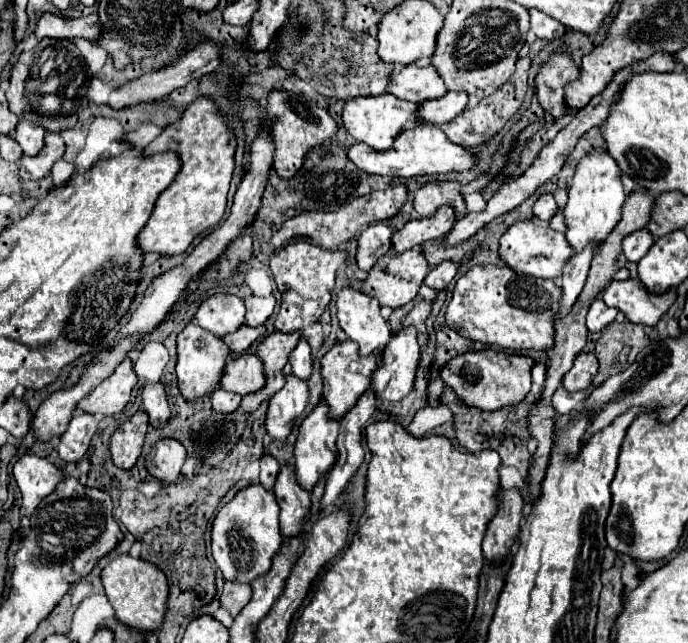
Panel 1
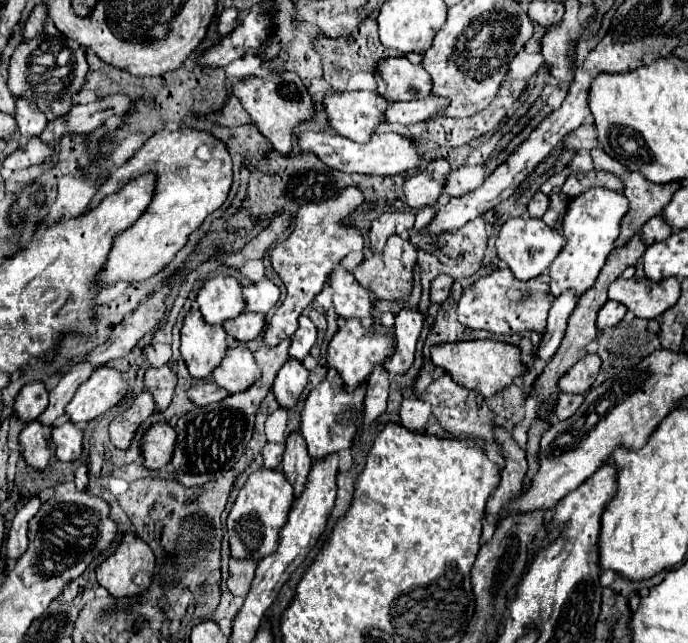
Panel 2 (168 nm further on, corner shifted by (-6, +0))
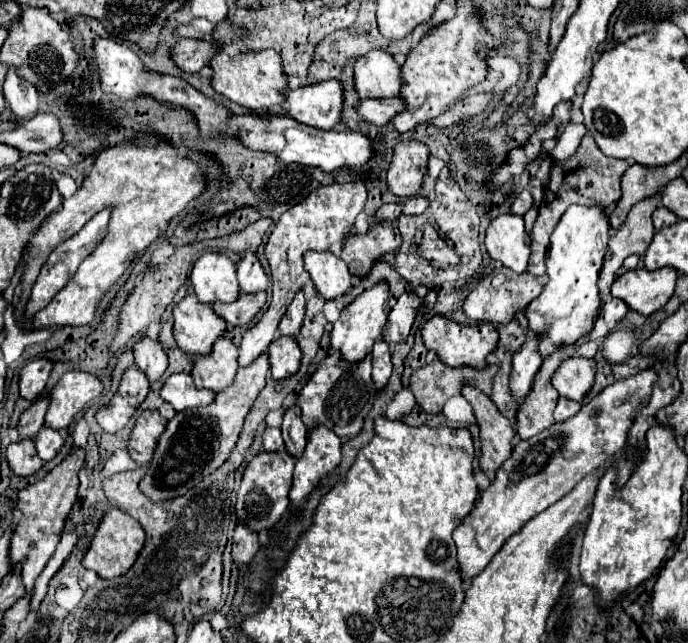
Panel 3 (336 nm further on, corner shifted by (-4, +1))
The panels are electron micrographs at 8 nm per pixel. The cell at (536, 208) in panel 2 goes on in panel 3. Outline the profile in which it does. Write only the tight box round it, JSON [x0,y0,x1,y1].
[512,190,534,216]

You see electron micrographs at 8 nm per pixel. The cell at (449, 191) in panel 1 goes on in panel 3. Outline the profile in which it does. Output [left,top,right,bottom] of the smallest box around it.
[388,140,430,198]

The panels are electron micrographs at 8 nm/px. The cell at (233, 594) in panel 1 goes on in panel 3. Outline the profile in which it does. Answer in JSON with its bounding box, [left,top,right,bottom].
[232,526,260,566]

